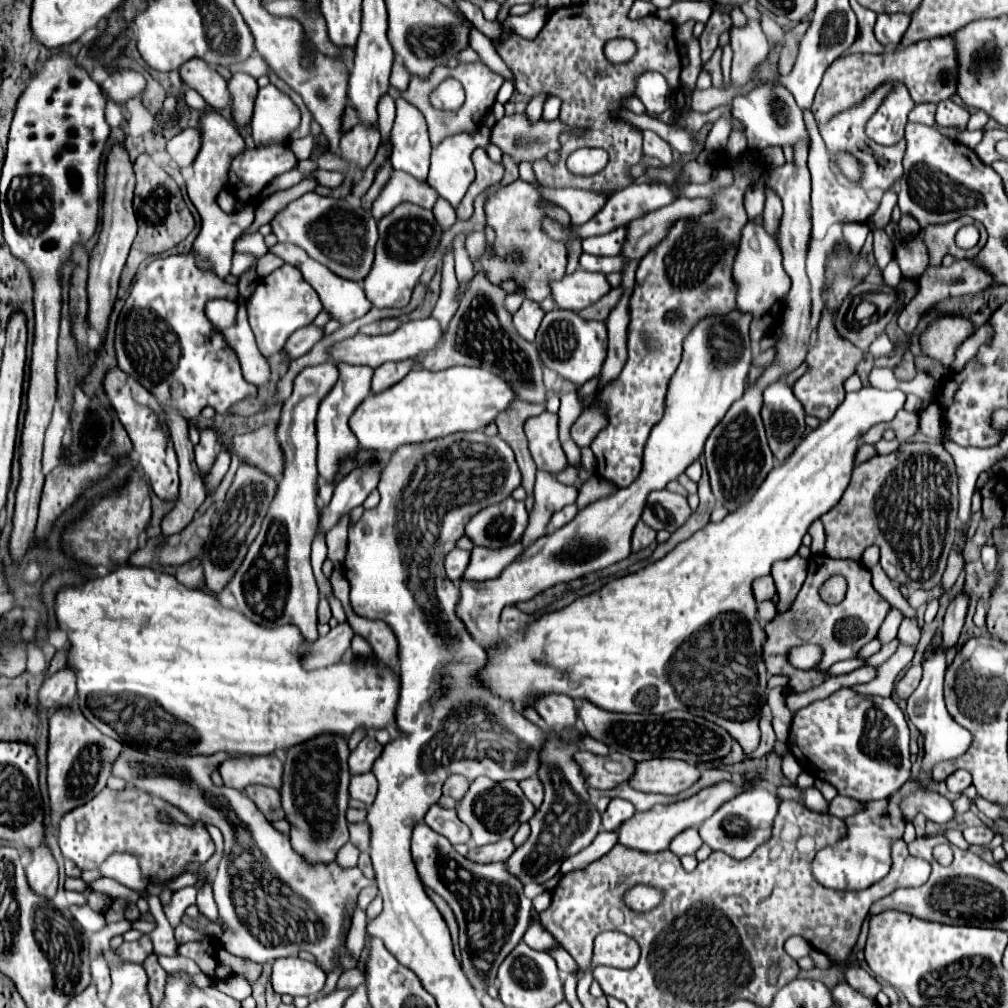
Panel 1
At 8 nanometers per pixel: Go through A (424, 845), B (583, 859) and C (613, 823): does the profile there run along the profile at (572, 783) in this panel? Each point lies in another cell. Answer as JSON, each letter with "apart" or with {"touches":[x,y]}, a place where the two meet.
{"A":{"touches":[511,872]},"B":{"touches":[579,851]},"C":{"touches":[601,822]}}

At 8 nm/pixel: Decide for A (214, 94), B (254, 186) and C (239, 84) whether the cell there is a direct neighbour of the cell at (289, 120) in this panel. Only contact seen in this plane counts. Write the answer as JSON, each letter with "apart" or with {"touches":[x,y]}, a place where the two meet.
{"A":"apart","B":{"touches":[273,143]},"C":{"touches":[254,106]}}

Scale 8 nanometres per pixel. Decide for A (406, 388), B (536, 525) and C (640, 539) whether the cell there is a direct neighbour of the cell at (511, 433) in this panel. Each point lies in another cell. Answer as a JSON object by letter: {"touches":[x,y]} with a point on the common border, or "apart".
{"A":{"touches":[503,410]},"B":{"touches":[534,479]},"C":"apart"}

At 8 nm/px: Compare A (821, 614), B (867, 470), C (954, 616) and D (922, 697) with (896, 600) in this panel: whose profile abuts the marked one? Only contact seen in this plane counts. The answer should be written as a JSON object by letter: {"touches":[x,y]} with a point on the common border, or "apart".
{"A":{"touches":[877,590]},"B":{"touches":[887,574]},"C":"apart","D":"apart"}

